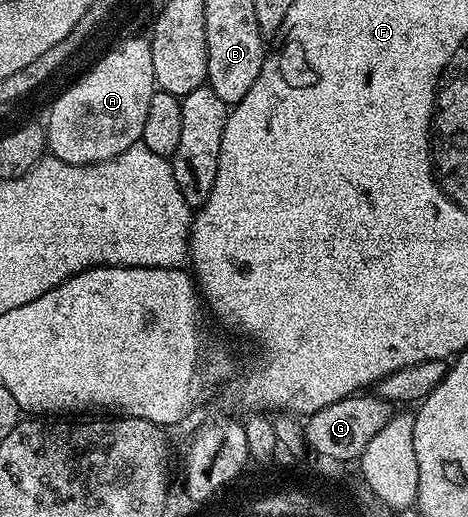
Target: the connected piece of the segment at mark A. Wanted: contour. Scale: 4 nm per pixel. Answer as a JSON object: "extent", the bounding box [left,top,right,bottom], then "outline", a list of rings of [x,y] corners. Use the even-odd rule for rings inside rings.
{"extent":[46,37,157,167],"outline":[[[131,37],[120,40],[114,47],[105,51],[101,57],[96,59],[94,63],[86,71],[83,72],[75,80],[73,87],[68,87],[56,100],[51,100],[51,111],[49,113],[49,121],[46,126],[46,147],[55,158],[73,163],[79,167],[85,167],[87,163],[101,163],[110,157],[118,157],[118,153],[122,153],[126,149],[130,149],[134,144],[141,142],[140,134],[142,133],[142,125],[146,125],[146,109],[150,109],[150,97],[153,91],[157,90],[156,78],[154,77],[154,57],[152,56],[152,45],[147,38]]]}

